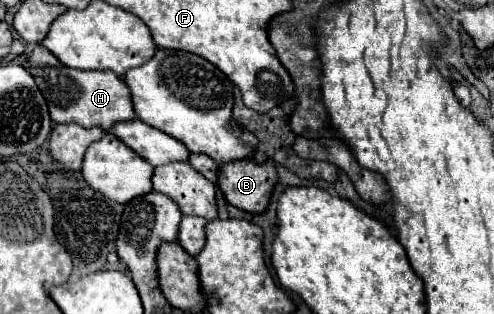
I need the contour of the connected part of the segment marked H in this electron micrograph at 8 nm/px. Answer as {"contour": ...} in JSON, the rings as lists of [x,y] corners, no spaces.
{"contour":[[[40,44],[30,52],[28,62],[24,62],[24,66],[28,68],[40,92],[44,94],[54,122],[76,122],[80,126],[100,126],[108,130],[112,124],[120,120],[136,118],[130,90],[124,84],[124,80],[114,72],[84,72],[68,68],[60,64],[60,60],[54,58]]]}

